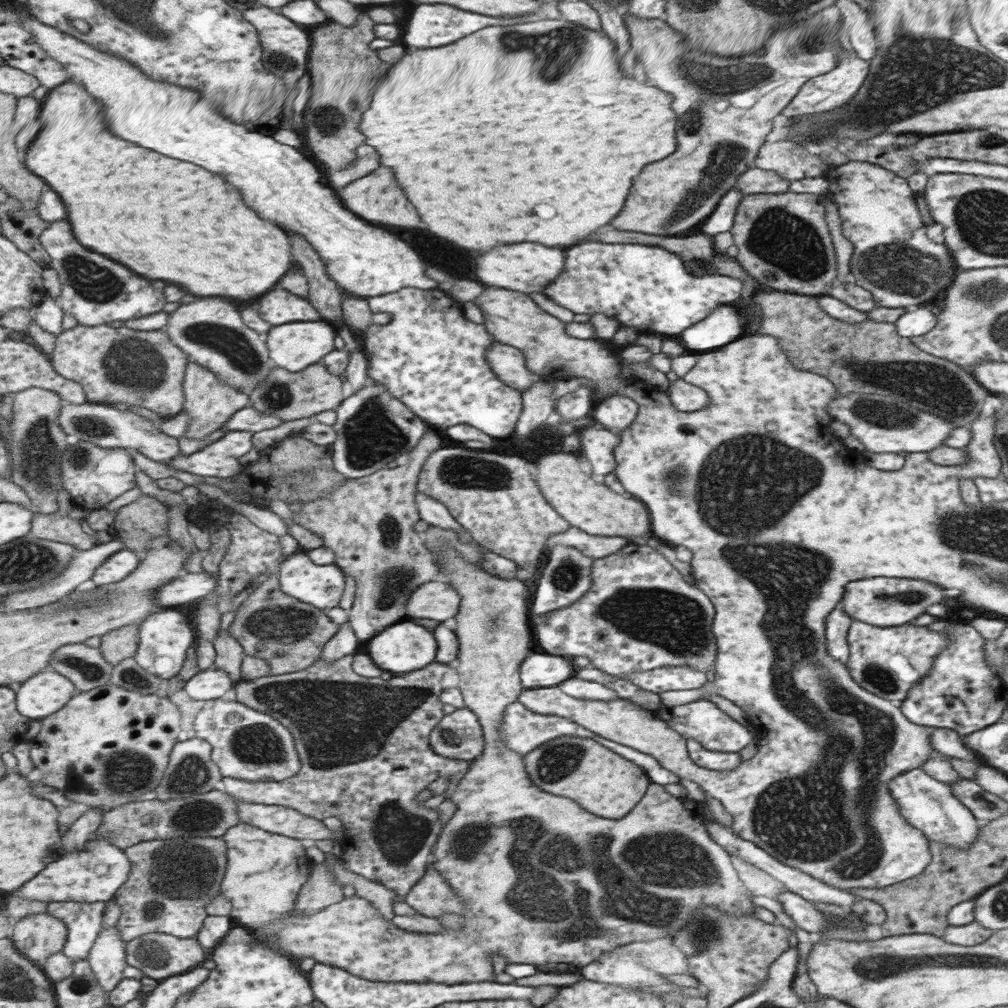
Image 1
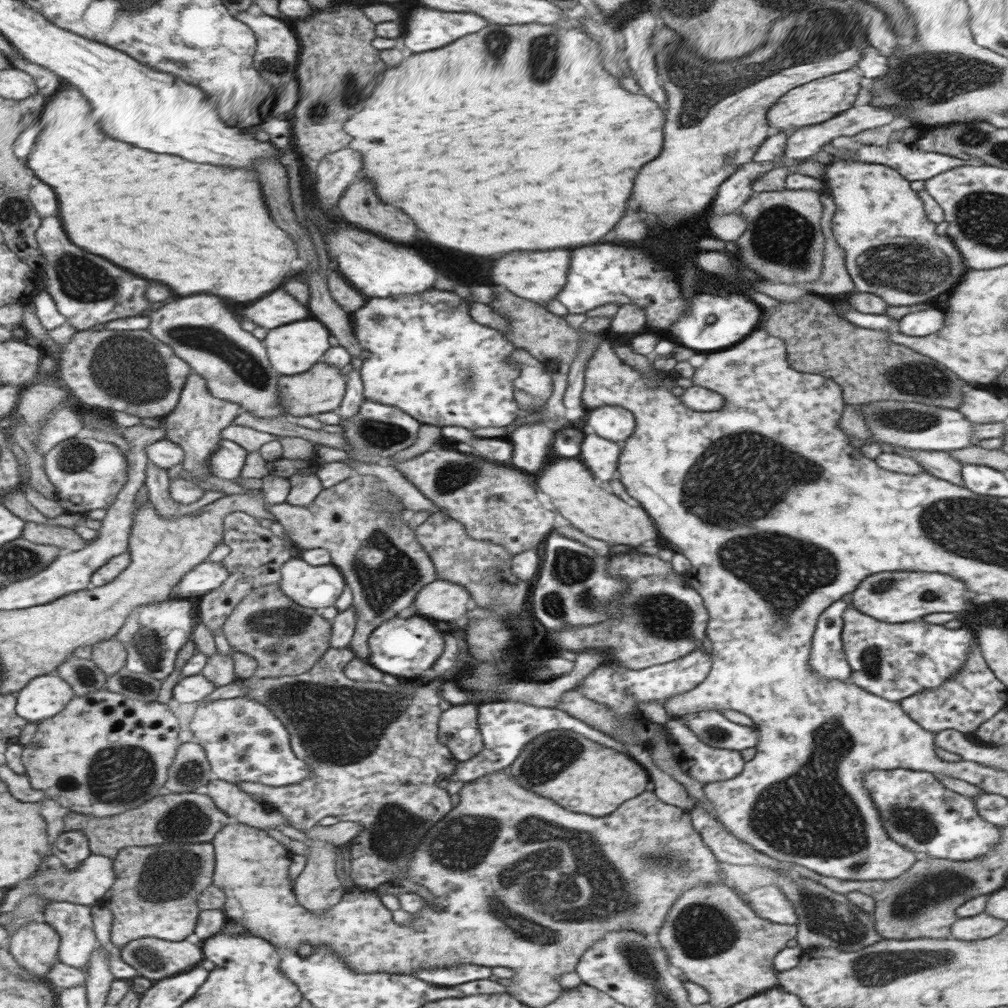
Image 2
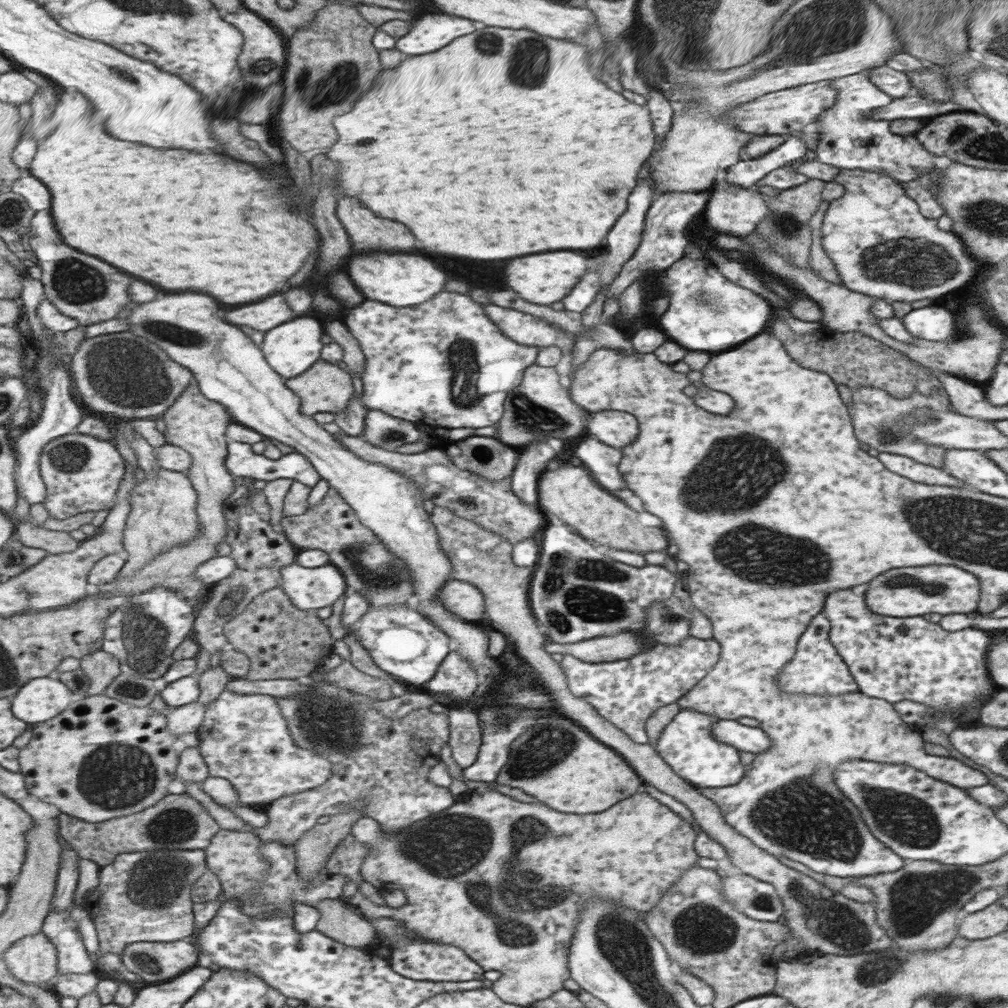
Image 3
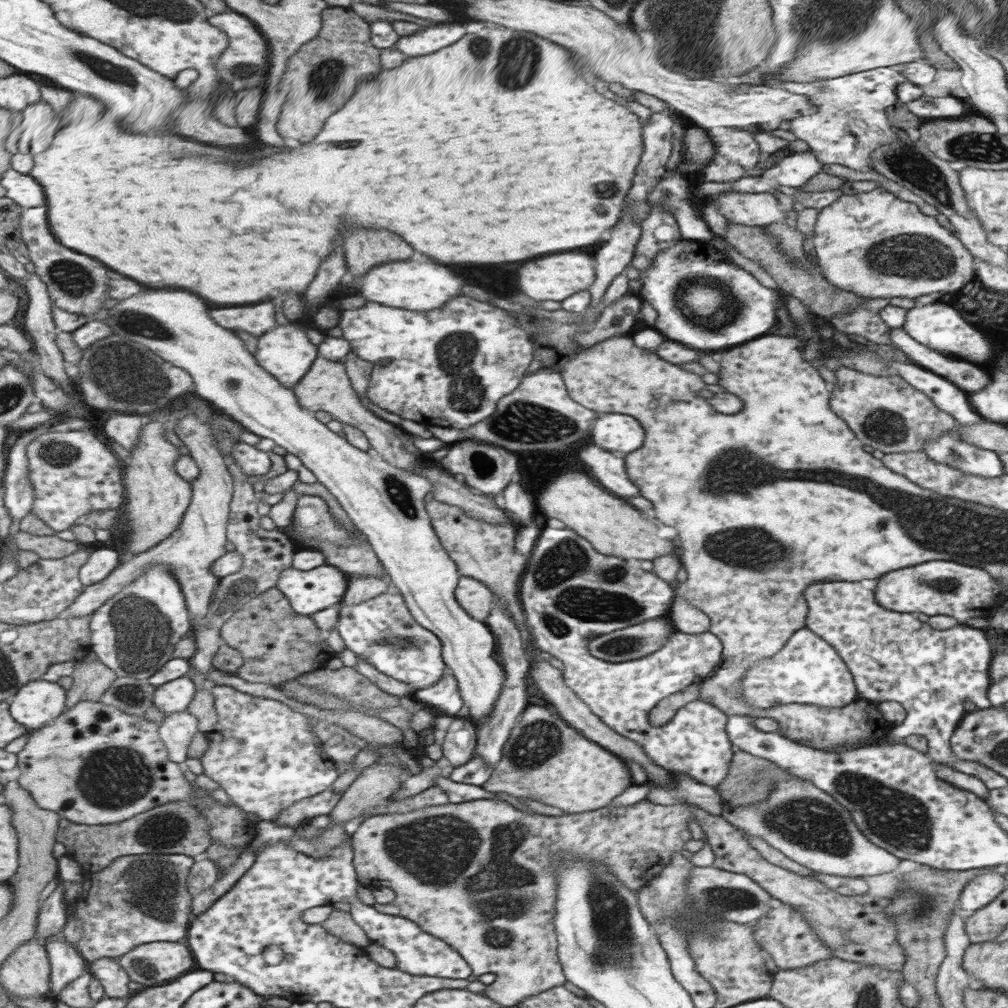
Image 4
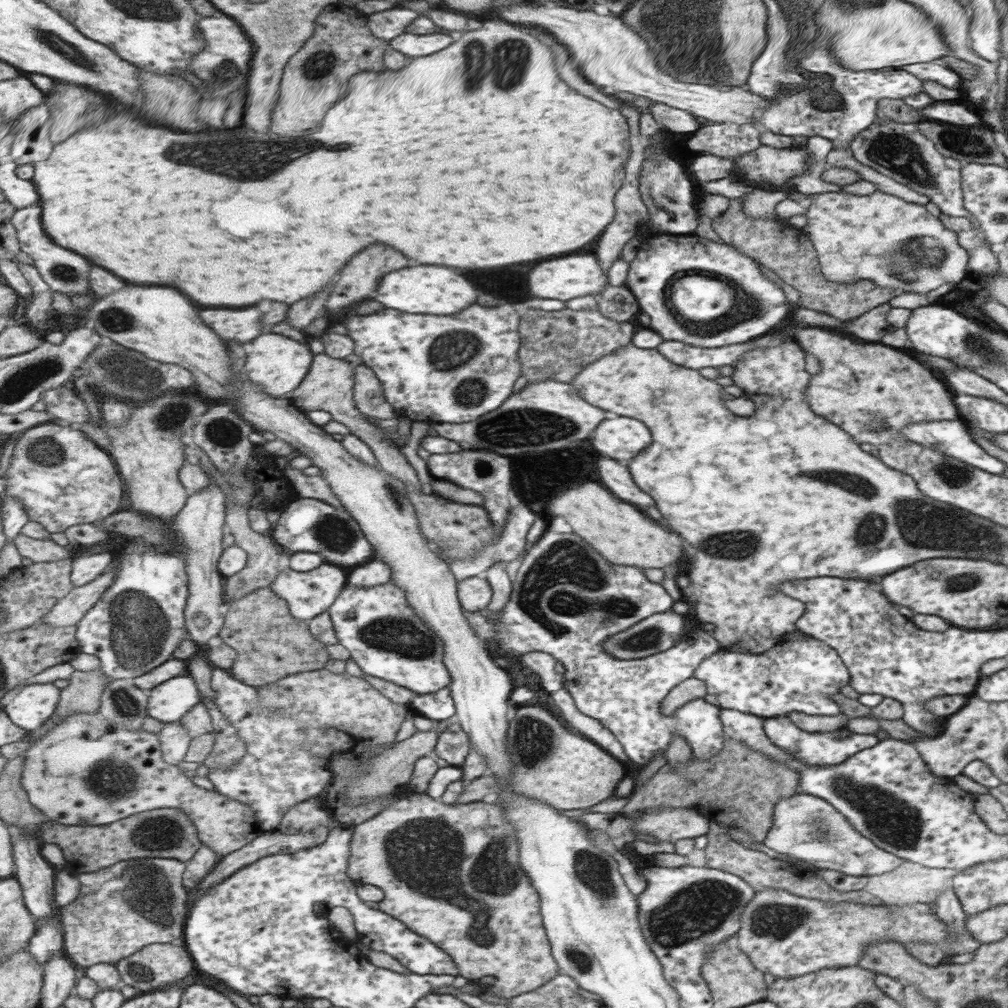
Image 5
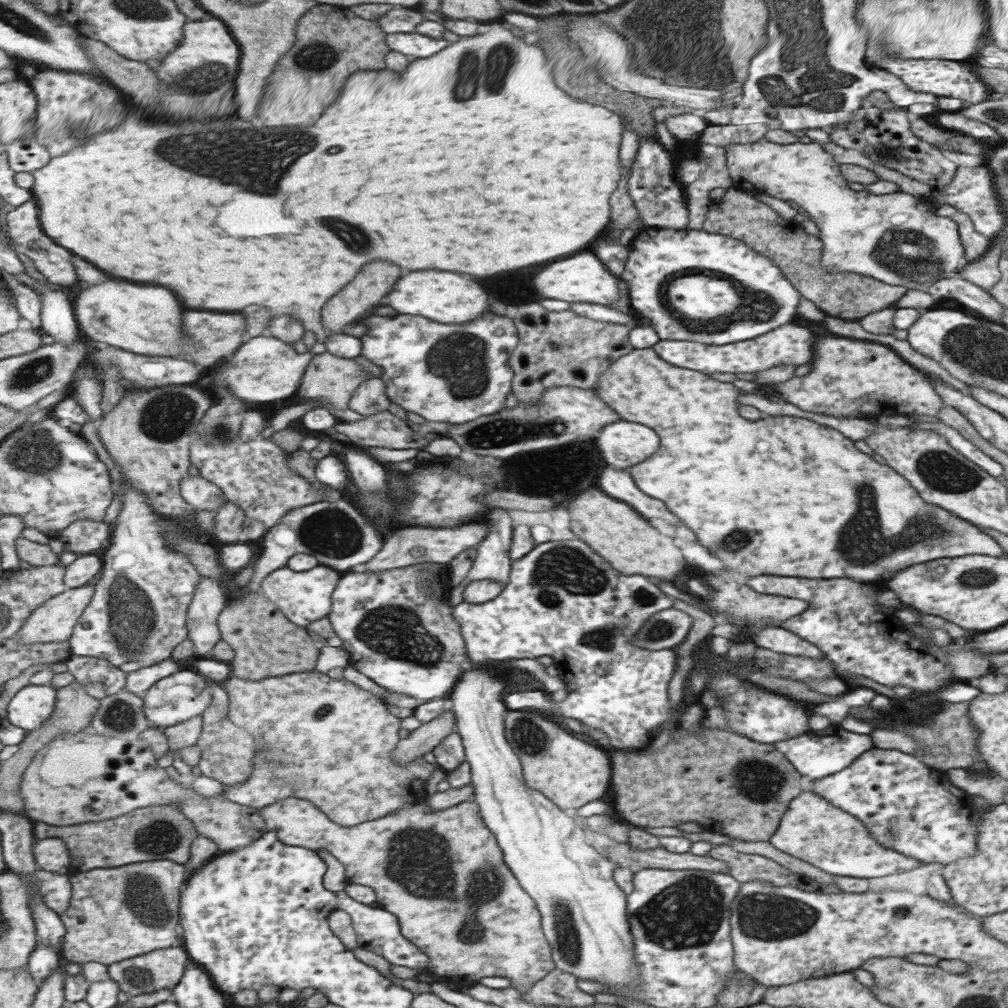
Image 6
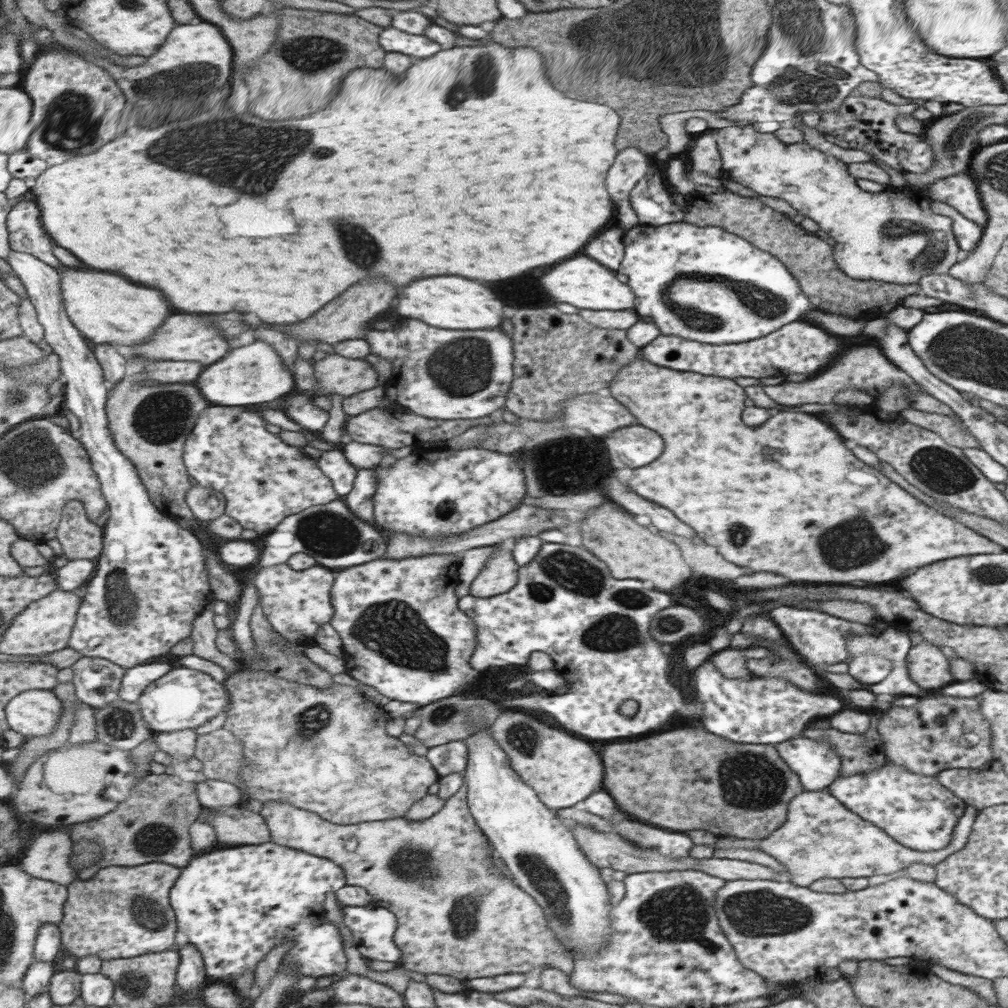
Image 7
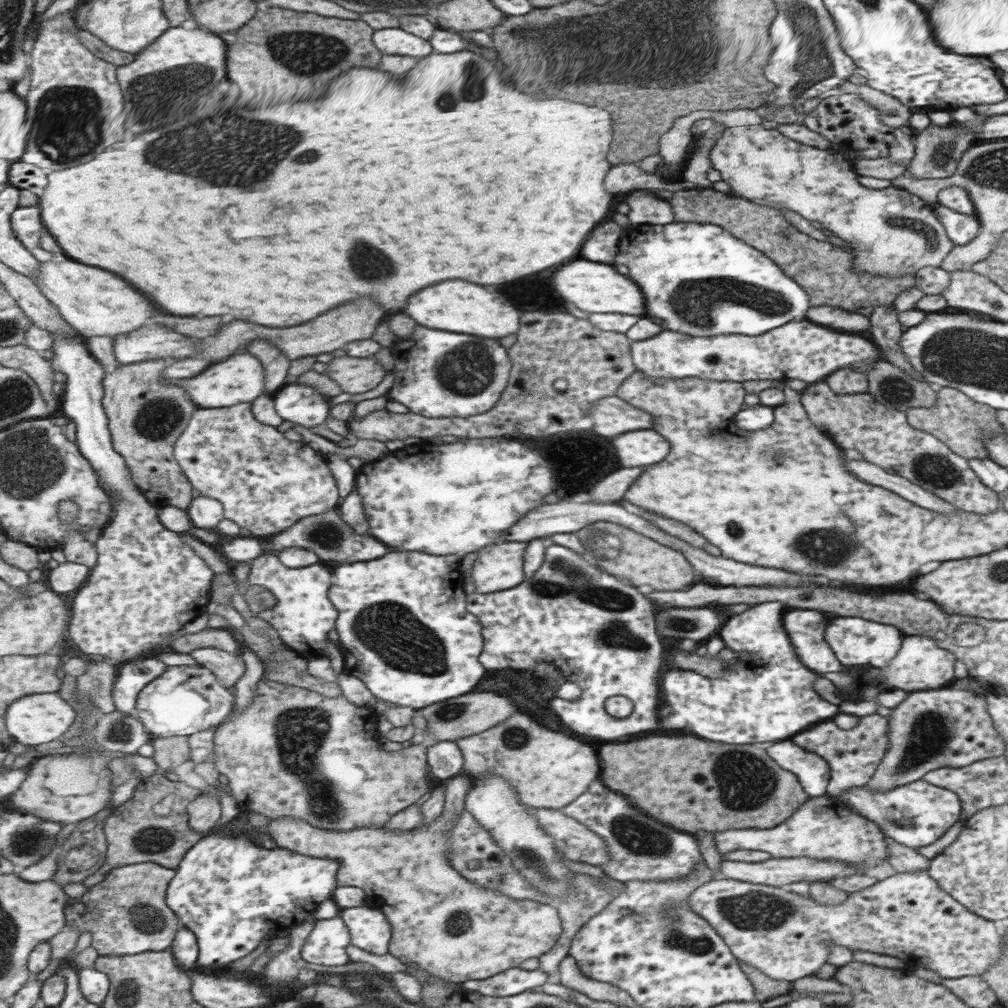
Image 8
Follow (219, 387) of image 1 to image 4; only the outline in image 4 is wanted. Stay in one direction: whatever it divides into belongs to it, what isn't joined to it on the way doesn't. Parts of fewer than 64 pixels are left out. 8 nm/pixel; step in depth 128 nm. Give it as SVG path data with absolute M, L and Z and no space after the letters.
M193 392L190 395L189 400L185 402L186 405L190 405L190 408L181 408L188 409L189 413L187 413L187 416L177 418L174 430L182 440L185 451L197 461L202 471L199 478L192 482L192 504L189 505L181 525L161 545L129 558L129 561L125 561L125 563L121 563L119 567L113 569L113 572L105 577L105 580L85 587L83 593L67 607L61 617L73 618L73 616L92 615L107 601L110 601L113 596L121 590L125 590L125 587L133 583L137 577L143 575L151 565L165 563L165 565L169 565L169 569L173 571L177 581L181 583L193 622L197 625L205 624L205 618L207 618L209 608L211 608L209 596L213 596L215 590L220 586L220 578L213 573L212 567L229 551L227 526L230 523L230 504L235 492L235 482L229 466L225 462L225 454L217 448L215 436L211 432L211 421L213 421L213 415L217 411L212 410L211 403L204 399L199 400L197 398L197 396L200 397L199 394Z

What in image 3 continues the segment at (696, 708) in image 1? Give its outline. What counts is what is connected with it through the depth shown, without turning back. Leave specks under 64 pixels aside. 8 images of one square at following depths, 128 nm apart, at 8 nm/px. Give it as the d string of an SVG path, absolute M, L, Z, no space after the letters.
M718 719L711 726L713 738L723 743L729 743L738 752L765 752L772 746L771 739L757 726L749 727L735 720Z

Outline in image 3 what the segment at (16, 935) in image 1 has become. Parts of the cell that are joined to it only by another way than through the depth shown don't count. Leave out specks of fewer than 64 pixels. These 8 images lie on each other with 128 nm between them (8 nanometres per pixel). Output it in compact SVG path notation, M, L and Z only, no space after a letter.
M45 932L15 941L7 949L4 960L15 978L34 988L52 989L60 974L57 946Z

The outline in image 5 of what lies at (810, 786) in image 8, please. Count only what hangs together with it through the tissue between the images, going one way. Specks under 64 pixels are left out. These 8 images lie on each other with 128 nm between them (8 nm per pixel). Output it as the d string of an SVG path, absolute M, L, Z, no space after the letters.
M787 715L762 718L762 731L773 747L782 749L791 759L807 767L831 767L847 761L860 751L872 748L880 740L875 734L855 734L846 727L831 732L809 732L801 730L789 721Z

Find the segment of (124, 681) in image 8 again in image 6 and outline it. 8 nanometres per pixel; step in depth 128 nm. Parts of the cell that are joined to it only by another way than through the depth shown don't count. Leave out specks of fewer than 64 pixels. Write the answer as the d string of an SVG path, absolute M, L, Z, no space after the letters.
M167 659L153 666L128 673L126 688L133 694L144 696L159 680L163 680L163 678L167 678L180 670L177 662Z

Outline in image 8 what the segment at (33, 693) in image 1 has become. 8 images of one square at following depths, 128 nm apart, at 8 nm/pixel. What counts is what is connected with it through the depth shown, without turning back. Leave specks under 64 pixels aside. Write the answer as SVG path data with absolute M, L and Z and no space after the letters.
M58 692L23 696L9 706L6 714L6 724L10 734L29 749L55 740L63 741L63 736L69 732L75 720L77 720L77 710Z

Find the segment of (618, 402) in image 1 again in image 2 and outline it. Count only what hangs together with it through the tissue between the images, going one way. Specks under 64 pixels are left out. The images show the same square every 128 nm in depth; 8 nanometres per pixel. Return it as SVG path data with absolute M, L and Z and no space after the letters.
M601 406L586 411L582 434L597 434L611 442L624 441L635 430L635 418L617 406Z

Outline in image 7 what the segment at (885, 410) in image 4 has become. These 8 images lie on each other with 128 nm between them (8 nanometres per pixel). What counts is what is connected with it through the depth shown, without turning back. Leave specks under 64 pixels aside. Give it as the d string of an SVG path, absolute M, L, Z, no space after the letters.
M855 346L849 350L849 354L843 350L839 356L833 358L829 368L822 369L813 376L809 376L801 382L781 382L776 385L763 385L762 389L774 403L783 406L795 407L803 404L829 404L833 401L835 393L841 389L863 390L875 398L885 391L889 383L903 383L907 387L912 386L912 381L905 372L901 372L894 364L891 364L883 354L879 356L879 350L873 346Z

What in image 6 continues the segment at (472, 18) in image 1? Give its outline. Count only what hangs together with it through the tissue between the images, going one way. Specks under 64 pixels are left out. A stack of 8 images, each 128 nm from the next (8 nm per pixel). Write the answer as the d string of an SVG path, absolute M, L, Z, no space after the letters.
M415 32L387 34L385 42L388 43L390 51L411 56L413 59L431 57L432 54L439 53L449 44L444 39L435 40L435 38L429 38Z

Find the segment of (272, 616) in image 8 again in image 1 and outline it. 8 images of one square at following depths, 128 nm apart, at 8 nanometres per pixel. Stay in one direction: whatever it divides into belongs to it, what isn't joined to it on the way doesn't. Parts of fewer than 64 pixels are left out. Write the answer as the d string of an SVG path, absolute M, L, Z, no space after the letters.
M297 554L288 557L282 563L279 576L282 589L289 596L295 597L301 602L317 606L321 610L339 608L341 599L344 597L347 578L344 570L335 563L323 566L315 564L308 554Z

